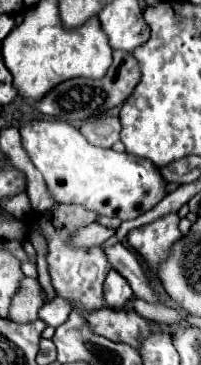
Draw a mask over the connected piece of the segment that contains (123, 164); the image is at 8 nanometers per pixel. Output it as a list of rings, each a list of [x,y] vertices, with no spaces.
[[[33,121],[21,127],[23,147],[43,173],[49,193],[57,203],[77,203],[97,215],[135,219],[155,207],[167,195],[167,181],[147,159],[91,145],[77,127],[67,121]]]

